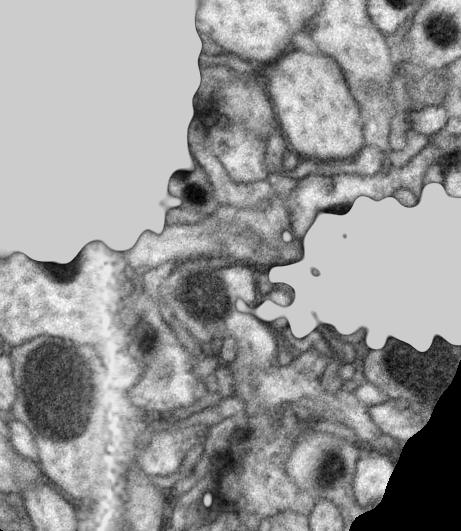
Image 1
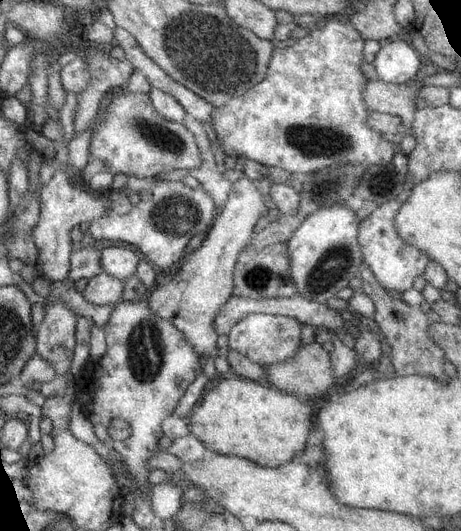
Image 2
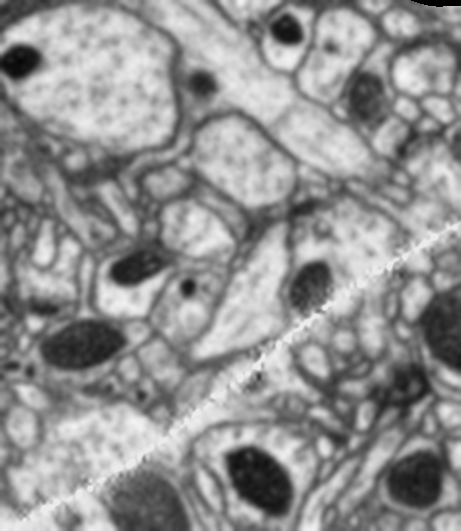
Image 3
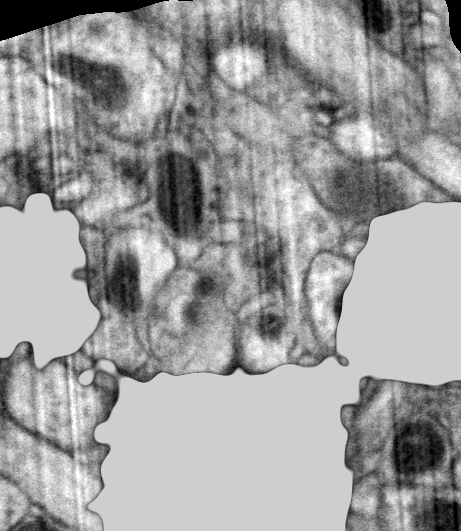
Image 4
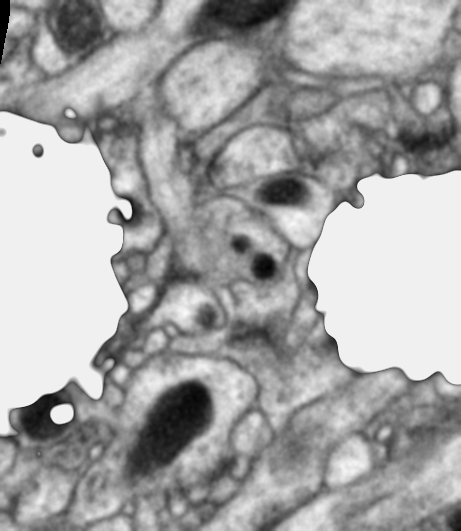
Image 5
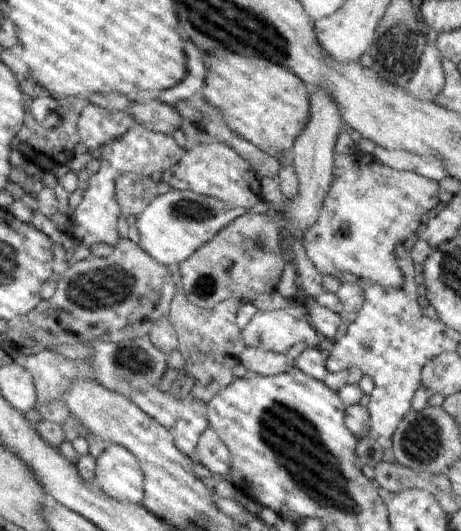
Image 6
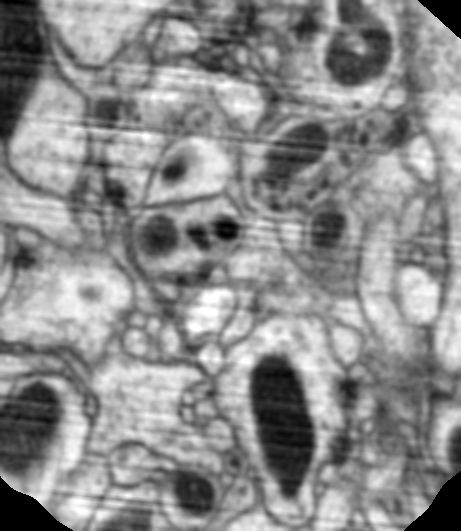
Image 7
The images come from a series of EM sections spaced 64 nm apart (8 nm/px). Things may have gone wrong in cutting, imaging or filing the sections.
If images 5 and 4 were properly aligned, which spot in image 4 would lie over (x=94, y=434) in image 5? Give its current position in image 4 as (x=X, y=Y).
(x=419, y=391)

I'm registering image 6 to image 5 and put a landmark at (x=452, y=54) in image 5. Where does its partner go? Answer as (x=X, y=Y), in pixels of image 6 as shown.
(x=21, y=68)

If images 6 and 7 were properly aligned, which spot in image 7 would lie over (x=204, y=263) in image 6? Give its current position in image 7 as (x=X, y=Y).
(x=208, y=211)

